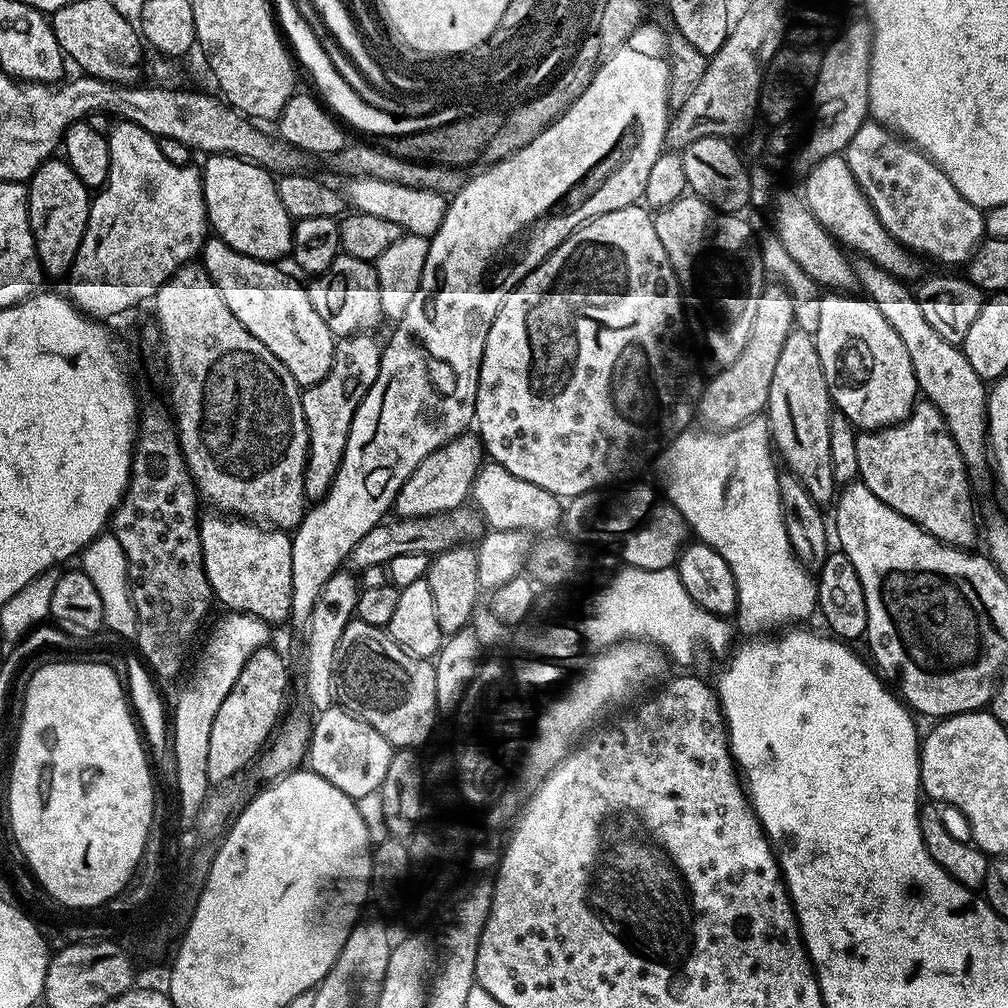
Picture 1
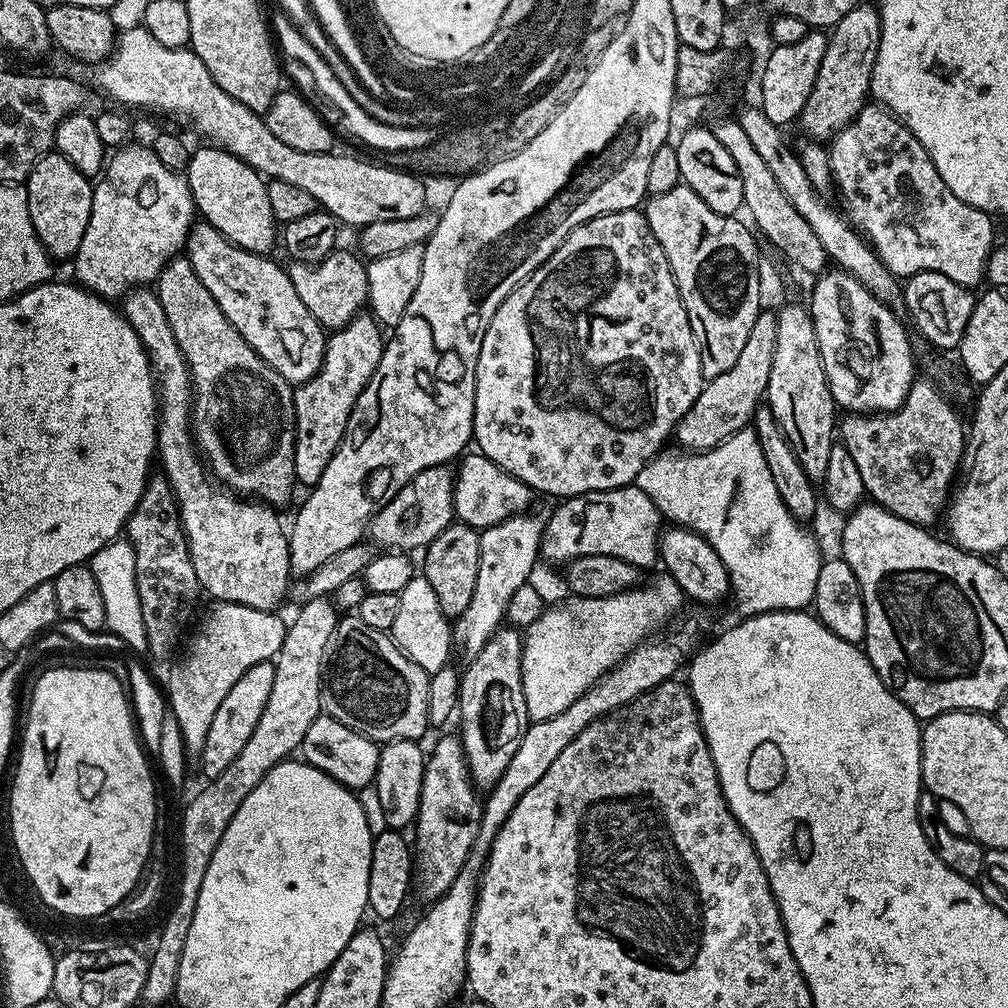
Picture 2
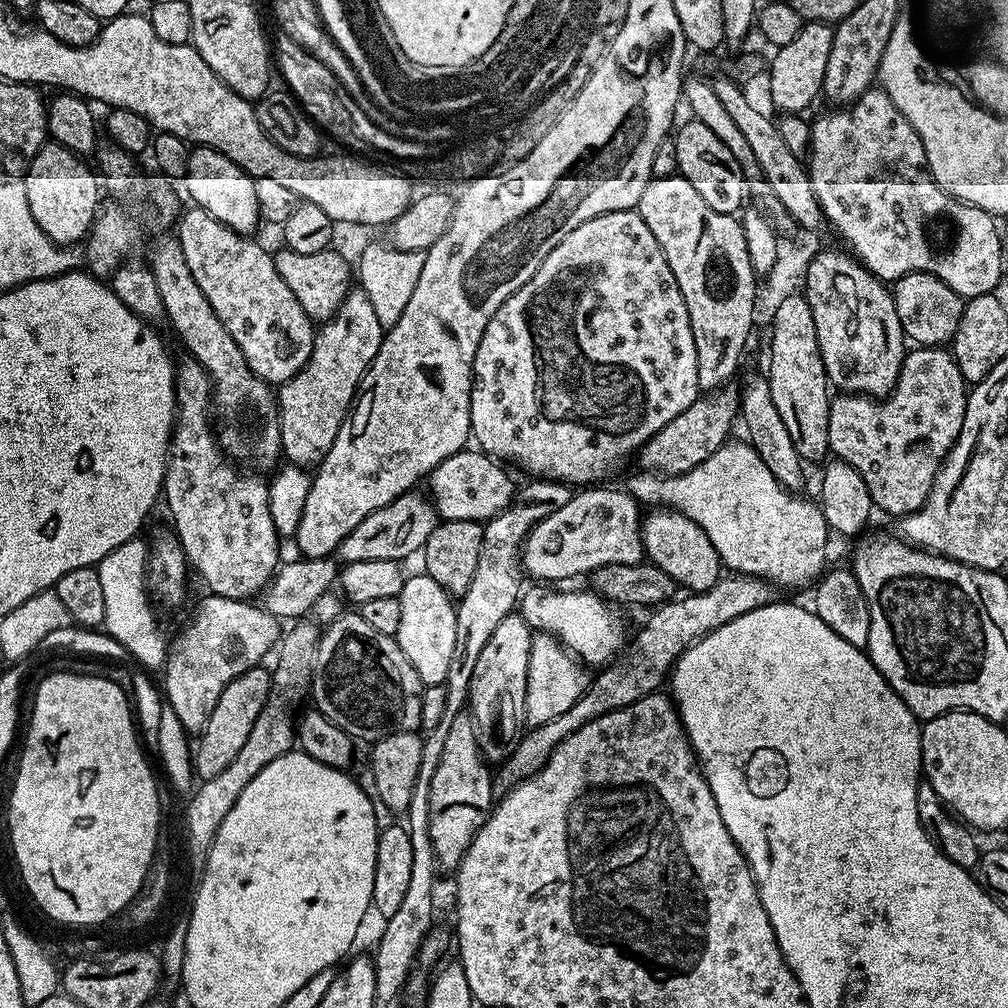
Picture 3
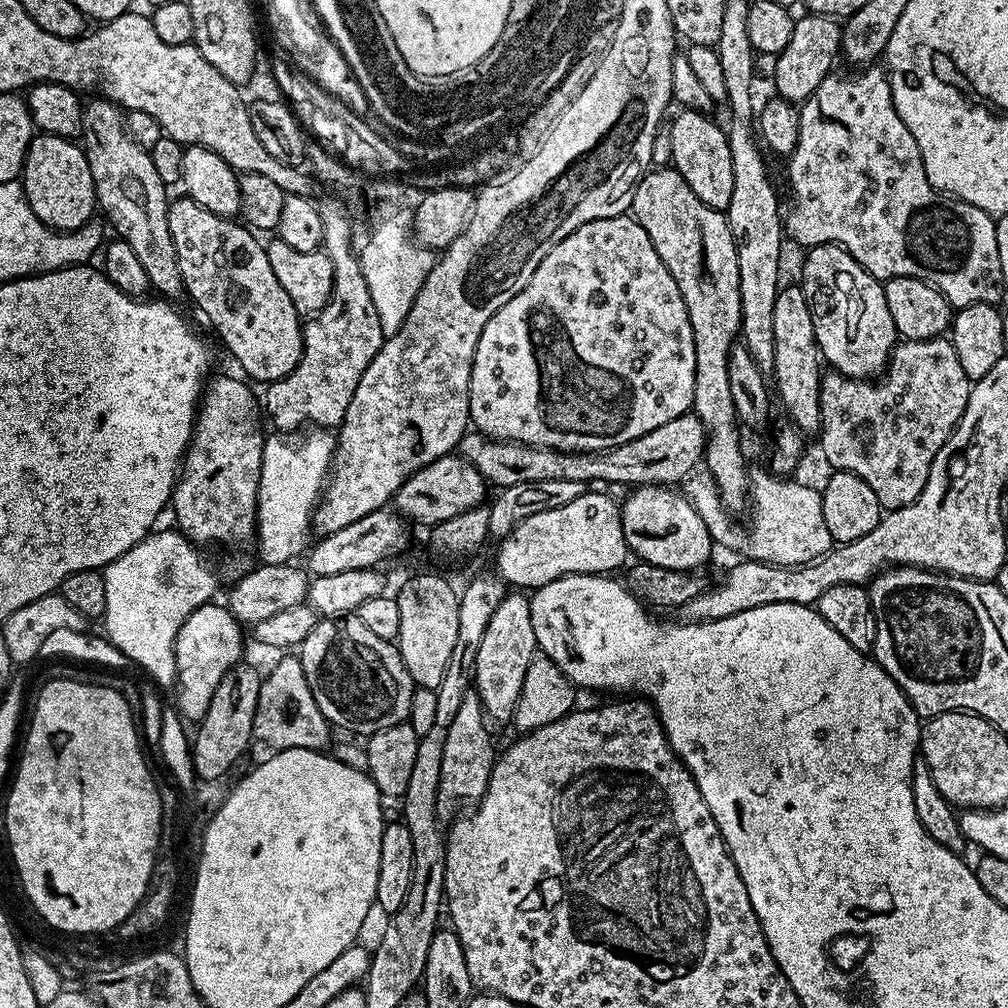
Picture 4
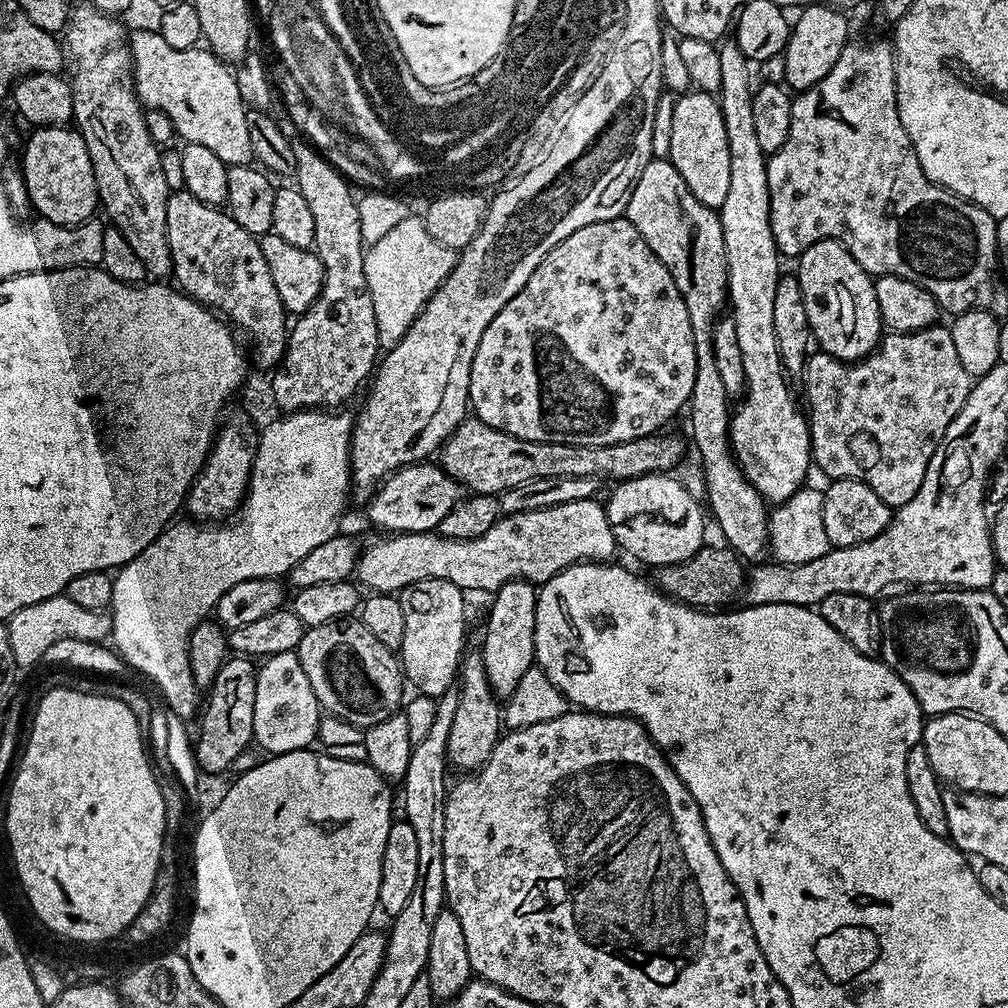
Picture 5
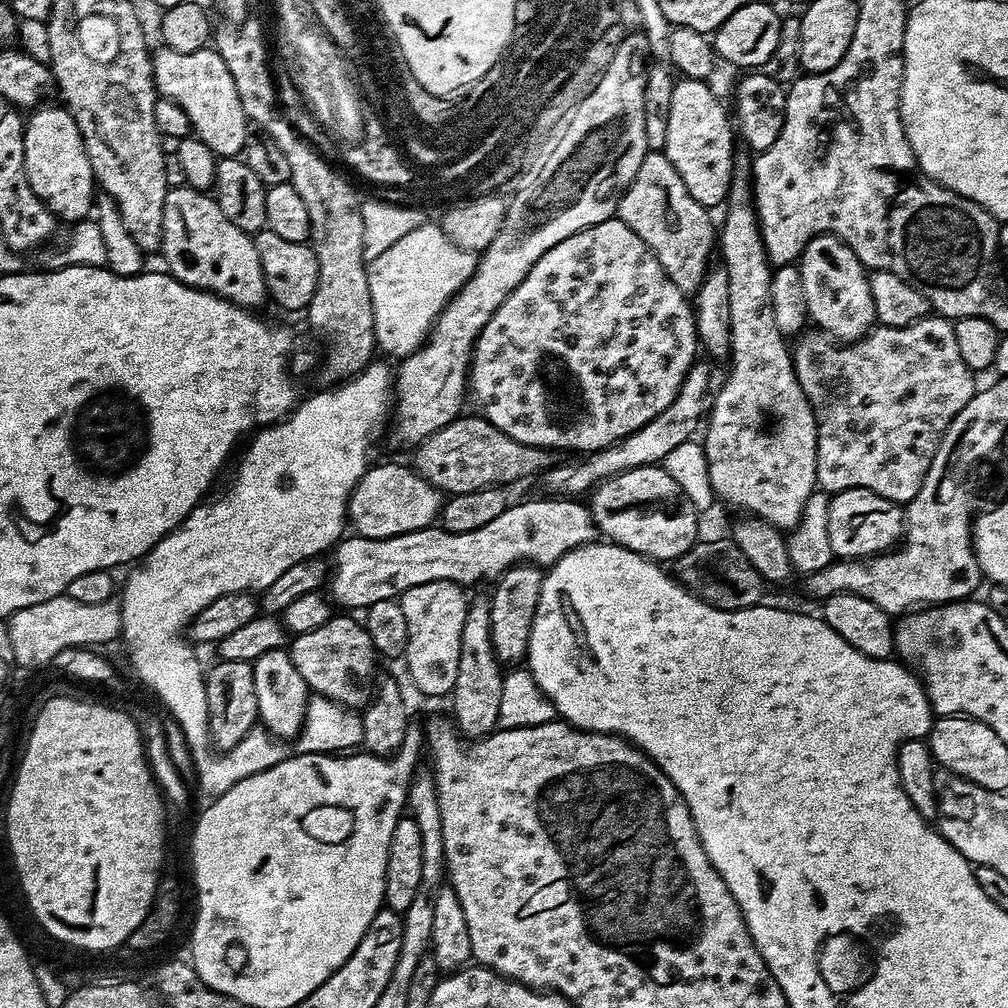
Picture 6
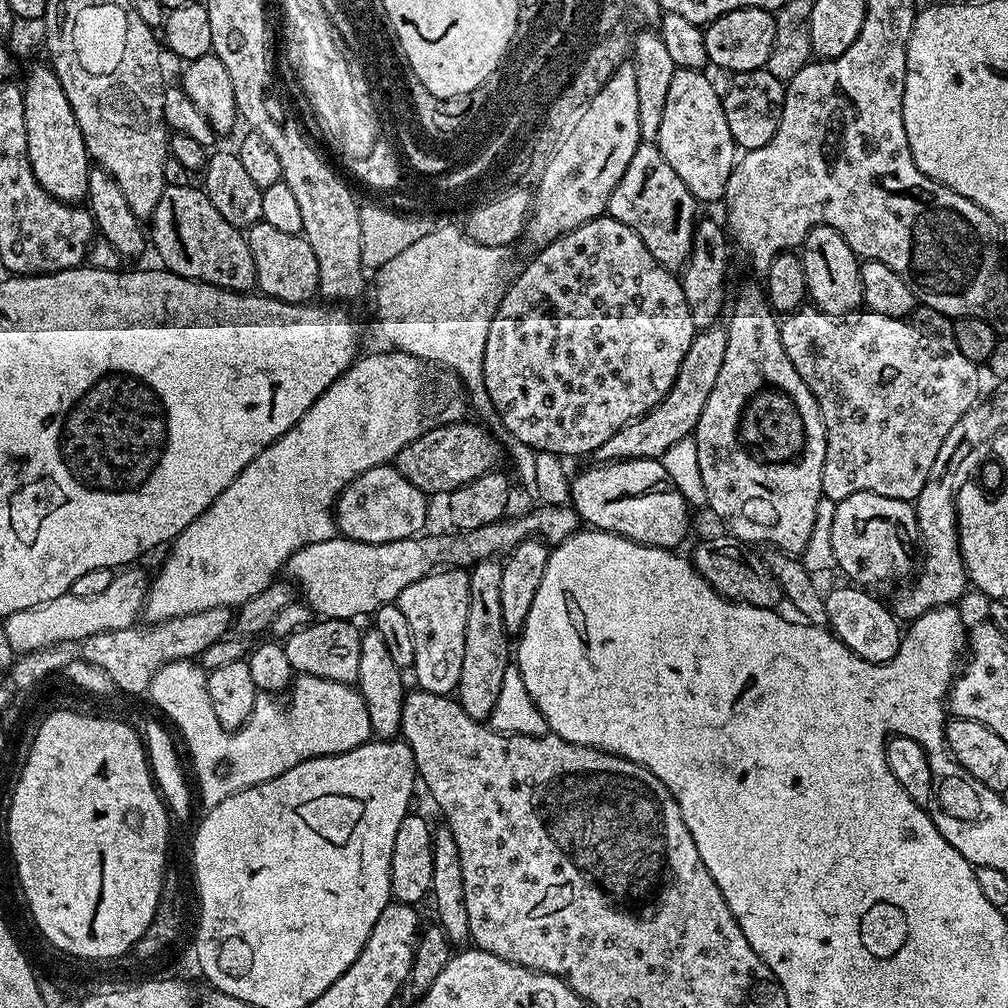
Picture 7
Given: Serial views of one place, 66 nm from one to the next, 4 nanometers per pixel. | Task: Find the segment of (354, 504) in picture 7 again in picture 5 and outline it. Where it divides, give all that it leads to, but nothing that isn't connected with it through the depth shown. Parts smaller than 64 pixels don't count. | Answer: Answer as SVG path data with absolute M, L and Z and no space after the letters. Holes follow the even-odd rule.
M421 462L407 464L405 468L398 469L381 483L380 487L372 493L367 501L368 520L376 528L385 528L385 533L399 534L402 532L431 532L439 529L442 518L454 510L454 506L462 499L462 486L450 474L446 474L439 463Z

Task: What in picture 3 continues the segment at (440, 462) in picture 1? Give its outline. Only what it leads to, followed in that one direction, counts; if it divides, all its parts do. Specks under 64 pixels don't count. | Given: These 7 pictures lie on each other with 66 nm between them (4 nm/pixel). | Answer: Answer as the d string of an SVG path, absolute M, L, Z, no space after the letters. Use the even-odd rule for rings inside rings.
M419 491L403 492L394 502L374 510L340 544L338 556L344 564L354 562L375 562L376 559L404 562L407 556L412 556L423 549L424 543L438 523L436 507L432 505L427 495L419 496Z

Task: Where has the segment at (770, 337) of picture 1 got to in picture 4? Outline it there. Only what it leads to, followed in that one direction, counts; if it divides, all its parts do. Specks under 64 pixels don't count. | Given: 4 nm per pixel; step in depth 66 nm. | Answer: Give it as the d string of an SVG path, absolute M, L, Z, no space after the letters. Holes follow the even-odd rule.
M685 414L670 418L670 422L658 426L658 430L650 430L650 434L642 434L642 438L634 438L634 442L607 448L605 452L559 452L553 448L534 448L529 444L516 444L513 440L491 440L475 430L464 433L458 452L467 464L482 474L484 481L497 489L553 478L567 478L570 482L582 482L586 486L591 485L591 480L601 480L604 484L632 484L628 486L676 486L679 480L687 481L697 471L696 463L699 465L704 459L705 443L704 427L700 419L694 414Z

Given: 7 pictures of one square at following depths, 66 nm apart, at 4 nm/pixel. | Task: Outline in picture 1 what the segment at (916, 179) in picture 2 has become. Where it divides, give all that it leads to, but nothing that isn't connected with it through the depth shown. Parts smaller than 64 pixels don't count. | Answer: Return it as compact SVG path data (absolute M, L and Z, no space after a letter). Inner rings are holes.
M875 122L863 124L842 155L878 222L897 244L940 264L967 265L985 239L985 213L954 190L954 182L932 159L904 137Z

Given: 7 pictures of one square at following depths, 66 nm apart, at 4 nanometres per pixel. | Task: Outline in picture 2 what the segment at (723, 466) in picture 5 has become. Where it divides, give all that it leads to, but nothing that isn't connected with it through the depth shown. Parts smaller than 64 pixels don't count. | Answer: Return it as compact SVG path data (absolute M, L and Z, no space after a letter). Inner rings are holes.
M683 182L672 190L653 195L647 204L648 225L666 254L668 265L676 279L678 294L690 318L696 344L700 347L702 374L705 381L713 380L718 378L718 374L726 374L726 370L738 362L738 354L742 354L742 346L746 346L746 338L750 338L750 329L761 314L758 302L758 254L756 240L752 237L753 229L747 224L748 229L736 216L723 216L710 210L710 206L698 198L694 189Z

